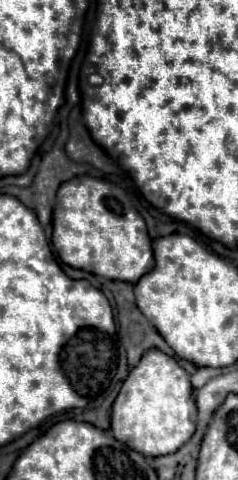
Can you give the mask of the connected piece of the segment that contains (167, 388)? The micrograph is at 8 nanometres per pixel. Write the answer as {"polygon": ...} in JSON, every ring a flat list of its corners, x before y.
{"polygon":[[158,349,142,355,140,363,128,373,122,389,112,405,112,433,130,449,146,455,160,457,176,453,196,429,196,401,190,385,190,375,178,361]]}

